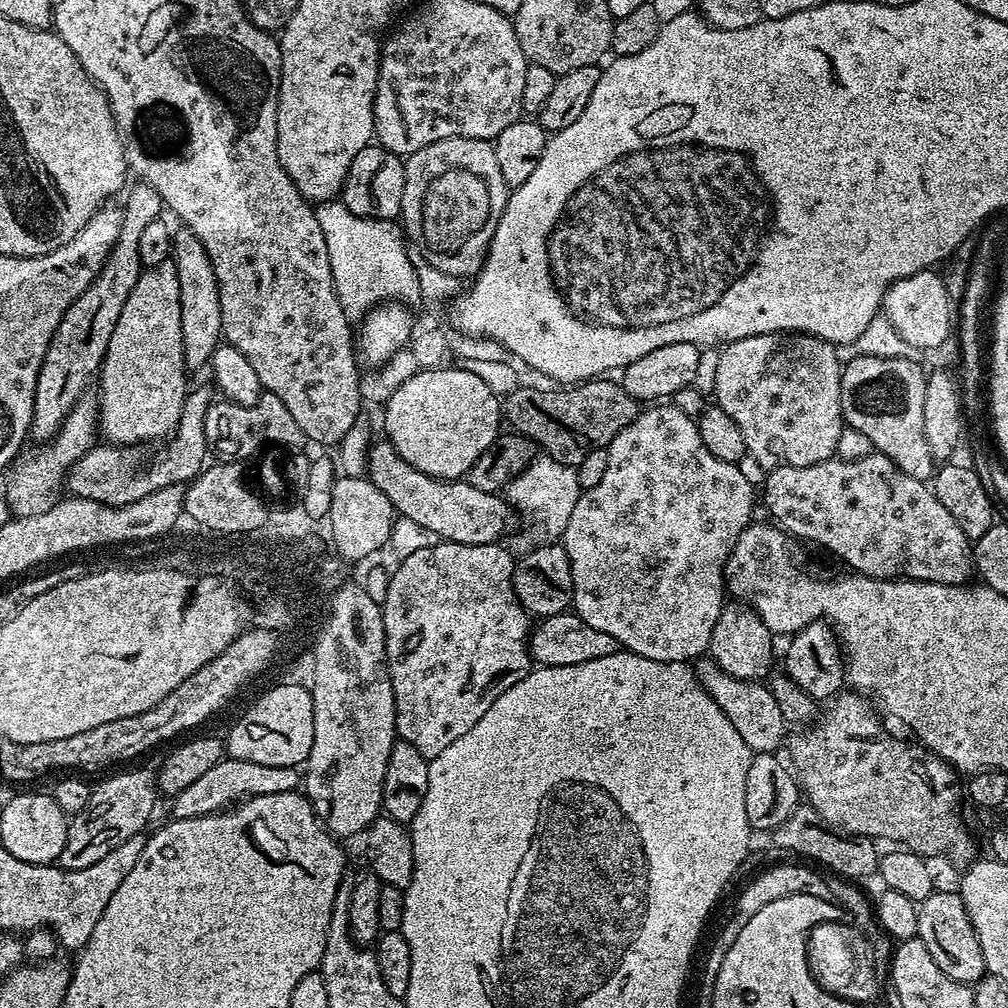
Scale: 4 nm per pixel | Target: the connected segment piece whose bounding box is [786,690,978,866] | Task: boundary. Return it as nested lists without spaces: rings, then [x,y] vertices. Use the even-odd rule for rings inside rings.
[[[855,690],[841,691],[831,701],[830,707],[832,709],[820,721],[817,719],[811,725],[813,728],[809,732],[804,732],[793,740],[791,737],[786,744],[787,759],[798,777],[803,795],[812,809],[820,815],[821,821],[832,831],[853,838],[867,836],[877,842],[893,840],[896,843],[893,845],[903,846],[907,851],[917,852],[925,858],[945,856],[961,866],[973,863],[978,853],[976,844],[968,833],[968,824],[960,813],[962,788],[961,785],[960,788],[956,785],[956,769],[919,742],[907,744],[904,740],[895,740],[884,729],[885,721],[874,707],[873,701]]]

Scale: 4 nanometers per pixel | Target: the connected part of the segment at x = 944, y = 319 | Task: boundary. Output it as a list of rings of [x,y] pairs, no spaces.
[[[924,269],[889,284],[884,292],[881,315],[896,329],[900,338],[918,352],[940,347],[954,330],[954,308],[943,280],[933,269]]]

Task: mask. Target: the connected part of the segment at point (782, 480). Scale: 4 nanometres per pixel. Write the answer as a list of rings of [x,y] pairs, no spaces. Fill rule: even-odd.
[[[873,454],[861,460],[833,458],[818,462],[814,466],[806,466],[805,468],[802,466],[786,466],[784,464],[781,468],[771,469],[765,475],[762,491],[764,491],[764,504],[768,507],[769,514],[773,516],[771,519],[783,531],[791,534],[793,537],[801,536],[804,540],[813,540],[814,543],[821,544],[824,548],[829,548],[838,559],[845,560],[852,567],[849,569],[853,573],[862,576],[873,576],[875,580],[903,578],[905,580],[934,582],[935,584],[967,584],[973,579],[974,548],[966,538],[966,534],[962,534],[962,529],[958,526],[958,522],[954,522],[954,518],[946,510],[946,506],[942,506],[942,502],[938,502],[938,498],[932,493],[931,487],[925,481],[915,480],[907,476],[905,472],[900,472],[898,466],[894,466],[894,462],[890,458],[879,454]]]

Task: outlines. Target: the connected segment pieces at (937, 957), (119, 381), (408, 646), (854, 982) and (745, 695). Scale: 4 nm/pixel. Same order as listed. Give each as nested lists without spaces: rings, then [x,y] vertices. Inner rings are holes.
[[[934,890],[926,899],[919,901],[917,937],[930,950],[930,958],[938,962],[938,966],[950,978],[960,984],[975,985],[986,974],[982,946],[978,942],[978,934],[970,922],[970,914],[962,902],[959,891],[940,892]]]
[[[171,259],[153,268],[144,268],[138,282],[134,282],[134,290],[130,290],[130,298],[126,298],[126,306],[122,306],[122,314],[118,314],[118,322],[114,326],[114,334],[110,334],[108,349],[104,355],[104,362],[100,365],[98,384],[100,380],[100,404],[98,403],[98,432],[104,436],[109,445],[129,446],[128,444],[144,444],[147,440],[160,440],[171,437],[175,432],[180,415],[184,409],[184,397],[189,391],[190,383],[186,377],[184,366],[184,347],[182,346],[182,302],[180,301],[180,287],[178,286],[178,272]]]
[[[437,542],[429,548],[417,550],[409,557],[401,559],[396,565],[396,573],[393,571],[388,577],[388,589],[386,590],[386,598],[382,605],[384,609],[384,629],[386,630],[386,654],[388,655],[388,673],[390,674],[390,682],[394,690],[394,702],[396,703],[396,735],[399,739],[405,740],[410,746],[414,746],[414,750],[418,750],[418,754],[429,758],[442,754],[442,750],[446,750],[446,746],[450,746],[450,742],[458,742],[458,738],[462,738],[462,734],[466,734],[466,730],[470,730],[470,726],[474,726],[474,722],[478,722],[478,718],[482,718],[482,714],[486,714],[486,710],[490,710],[490,706],[494,706],[494,698],[498,698],[498,694],[506,694],[506,690],[510,690],[510,686],[514,686],[514,682],[518,682],[522,678],[526,678],[526,674],[531,672],[534,667],[534,661],[530,651],[530,613],[520,605],[520,601],[516,599],[516,592],[512,589],[512,575],[516,569],[516,560],[506,549],[503,543],[494,544],[450,544],[447,542]]]
[[[845,921],[820,923],[808,932],[807,962],[812,976],[821,987],[833,995],[851,999],[855,1003],[868,1002],[878,994],[878,974],[871,939],[857,925]]]
[[[711,658],[697,659],[694,664],[694,675],[697,682],[706,690],[706,694],[710,694],[714,702],[718,702],[726,718],[730,718],[730,724],[734,726],[734,730],[738,730],[742,742],[746,742],[751,752],[775,753],[776,747],[780,743],[780,747],[785,743],[786,712],[778,696],[776,700],[775,694],[767,688],[767,683],[734,678],[726,674],[726,670],[722,670],[722,666],[718,666]]]

